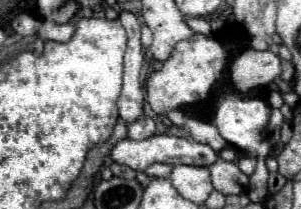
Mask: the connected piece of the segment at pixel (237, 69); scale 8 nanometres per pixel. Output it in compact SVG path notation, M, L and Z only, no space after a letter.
M249 47L231 63L229 75L237 93L249 93L281 75L281 59L271 51L255 51Z

